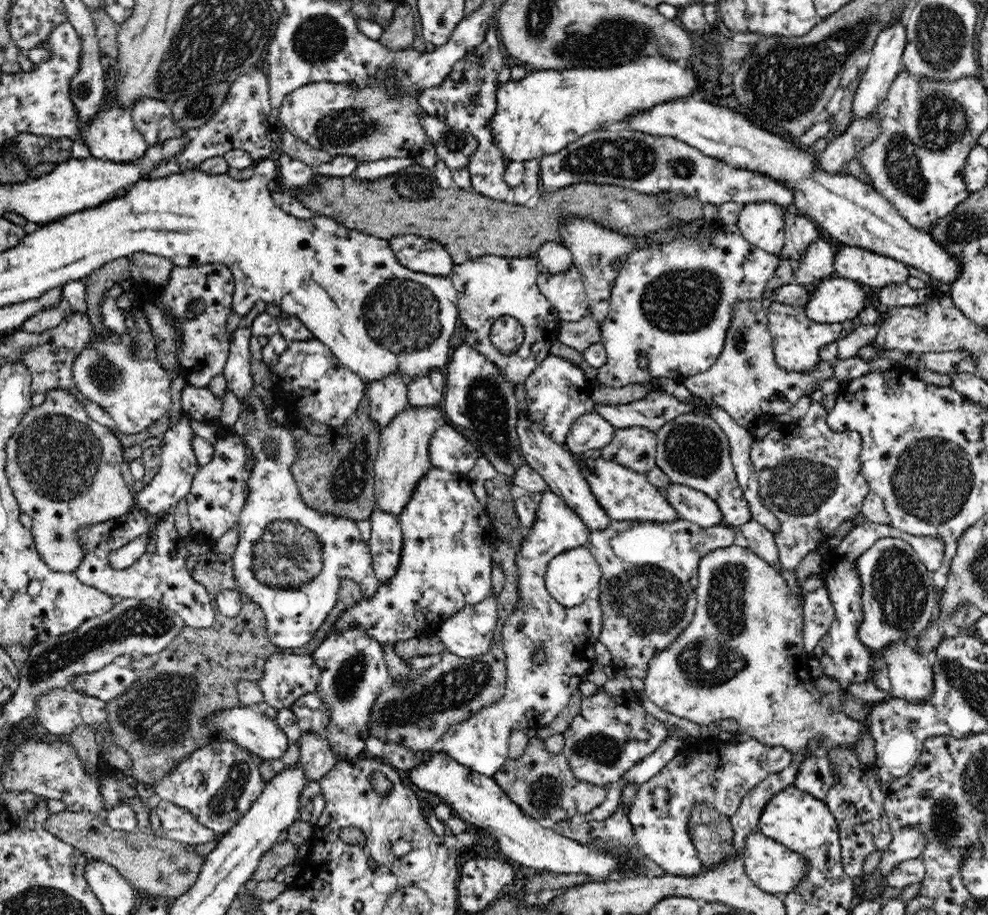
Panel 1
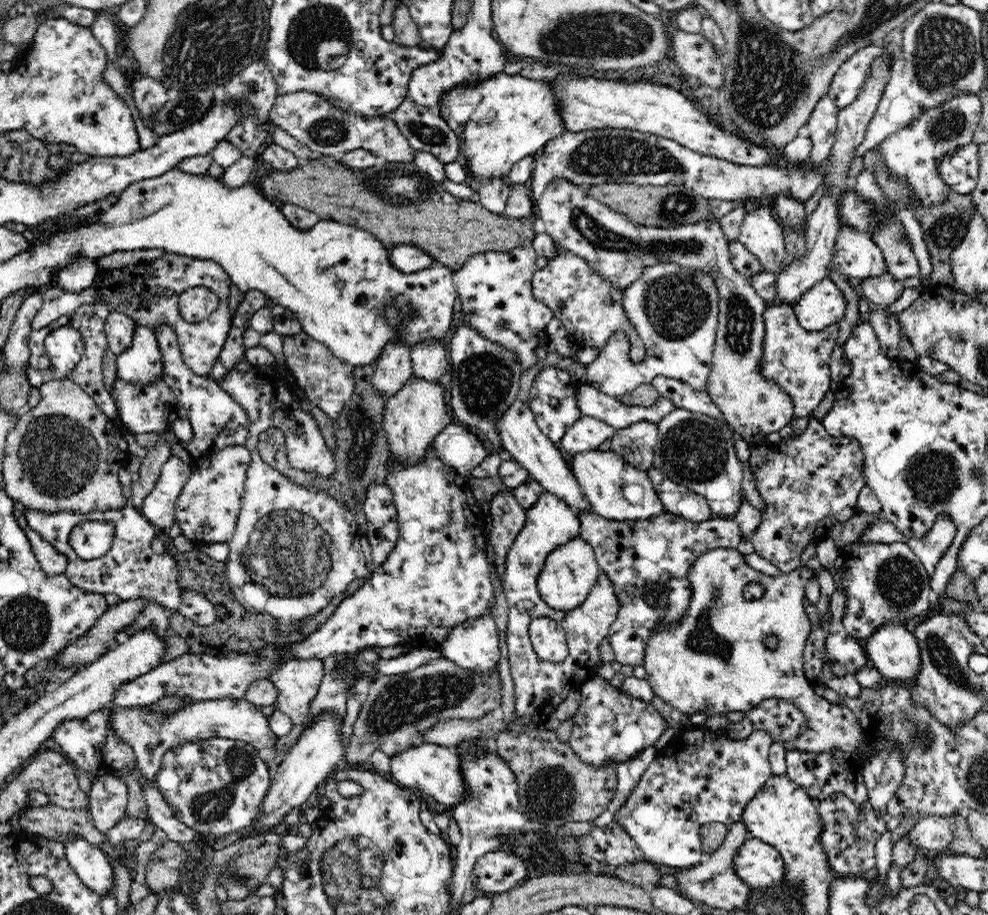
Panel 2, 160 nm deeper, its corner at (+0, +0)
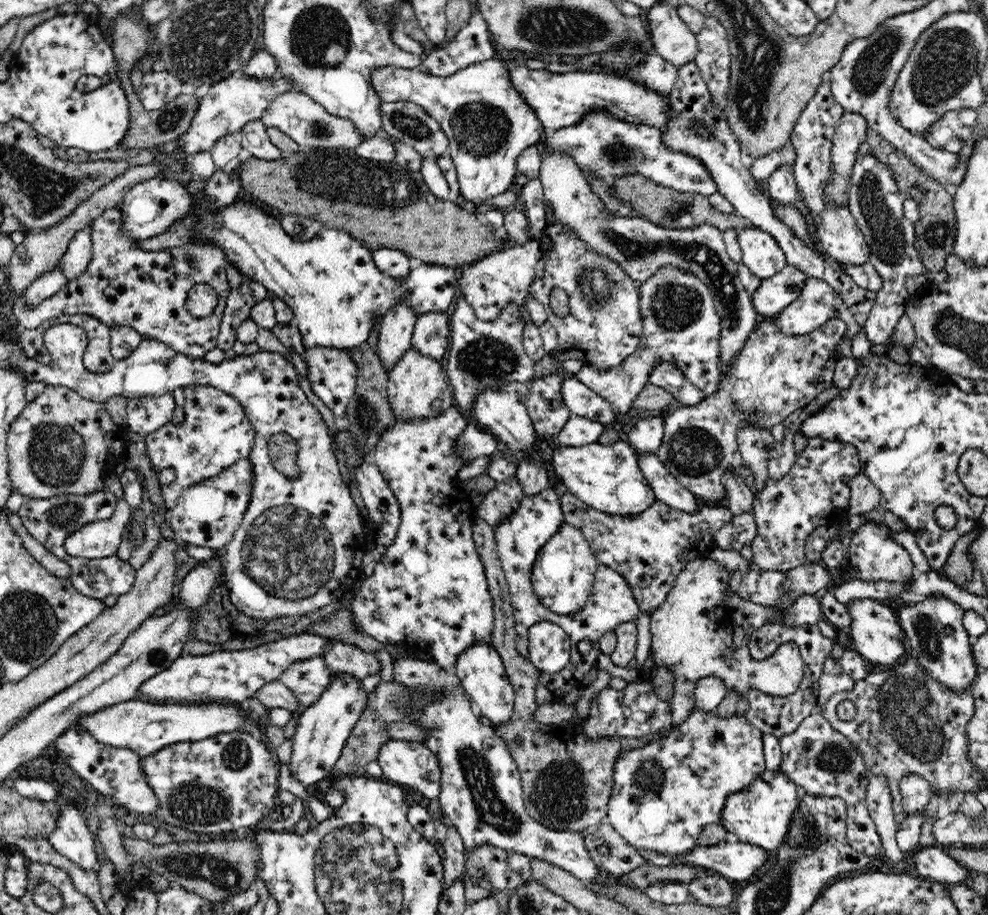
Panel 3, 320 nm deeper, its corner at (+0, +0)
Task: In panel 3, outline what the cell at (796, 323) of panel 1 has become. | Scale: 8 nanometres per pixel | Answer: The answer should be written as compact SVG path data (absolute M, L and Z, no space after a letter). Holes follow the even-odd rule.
M766 317L757 329L749 334L748 340L741 346L740 352L733 358L727 373L719 380L719 389L705 395L700 404L679 406L677 410L664 418L664 432L660 448L656 455L664 467L698 499L708 505L724 505L726 489L722 476L726 470L738 471L742 466L736 434L751 422L755 428L771 430L772 426L783 422L789 414L811 404L814 398L826 388L835 386L833 374L837 362L834 355L838 342L847 332L847 324L840 318L833 318L810 334L788 336L777 328L774 317Z

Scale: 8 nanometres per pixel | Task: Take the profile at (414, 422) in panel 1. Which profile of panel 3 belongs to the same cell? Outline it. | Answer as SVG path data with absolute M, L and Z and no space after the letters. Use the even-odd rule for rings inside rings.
M408 347L402 358L389 370L388 376L386 395L396 420L431 417L444 412L454 403L453 390L446 382L447 375L442 369L441 361L422 355L414 347Z

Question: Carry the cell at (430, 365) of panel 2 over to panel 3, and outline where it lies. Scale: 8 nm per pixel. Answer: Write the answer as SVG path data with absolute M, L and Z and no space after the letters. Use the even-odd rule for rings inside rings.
M424 313L417 316L411 346L428 355L430 359L441 361L449 350L450 323L446 313Z

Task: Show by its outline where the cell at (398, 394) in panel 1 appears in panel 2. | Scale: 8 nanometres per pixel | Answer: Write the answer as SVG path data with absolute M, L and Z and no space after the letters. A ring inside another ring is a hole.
M390 341L377 358L372 385L388 400L408 382L412 372L410 345L402 341Z

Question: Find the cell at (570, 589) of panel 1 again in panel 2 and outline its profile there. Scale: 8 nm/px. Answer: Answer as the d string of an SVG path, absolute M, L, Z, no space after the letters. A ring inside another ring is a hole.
M581 537L574 538L564 546L558 546L546 557L543 569L537 580L542 601L553 610L570 611L581 606L593 589L596 581L602 577L595 552Z

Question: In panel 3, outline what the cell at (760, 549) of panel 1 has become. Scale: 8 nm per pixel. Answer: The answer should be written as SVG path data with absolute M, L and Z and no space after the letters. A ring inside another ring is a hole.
M726 470L722 476L722 483L726 489L726 498L724 505L733 513L734 516L740 516L744 512L753 510L754 490L751 486L745 484L738 471Z

